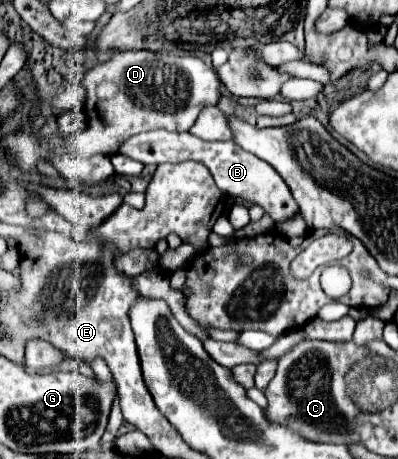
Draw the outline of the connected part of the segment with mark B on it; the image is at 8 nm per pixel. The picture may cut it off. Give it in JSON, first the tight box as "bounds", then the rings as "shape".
{"bounds":[120,130,300,224],"shape":[[[152,130],[152,132],[142,132],[132,136],[130,140],[126,140],[120,146],[120,154],[134,158],[142,164],[164,164],[164,162],[172,162],[172,164],[180,164],[186,160],[194,160],[204,164],[210,174],[216,180],[216,186],[232,196],[244,198],[250,204],[258,204],[264,208],[264,212],[278,224],[278,222],[286,222],[290,218],[294,218],[296,214],[300,214],[298,204],[294,202],[294,196],[290,192],[290,188],[286,186],[286,182],[282,180],[282,176],[278,176],[278,172],[264,160],[260,160],[258,156],[238,148],[238,144],[234,144],[232,140],[226,142],[206,142],[200,140],[196,136],[192,136],[190,132],[166,132],[166,130]]]}

